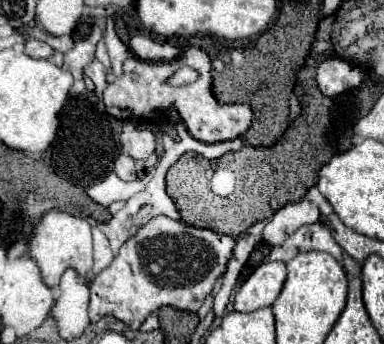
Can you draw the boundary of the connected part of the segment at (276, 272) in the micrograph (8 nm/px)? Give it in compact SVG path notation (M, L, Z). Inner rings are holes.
M282 261L262 263L238 289L234 297L234 311L252 313L270 307L286 281L286 265Z

